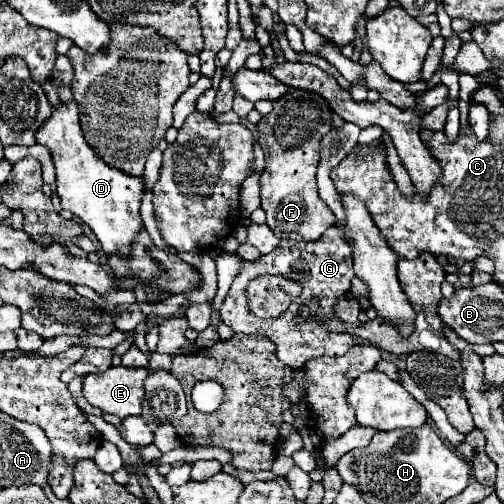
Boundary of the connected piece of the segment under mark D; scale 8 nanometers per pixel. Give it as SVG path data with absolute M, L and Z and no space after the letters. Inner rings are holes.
M71 100L69 104L59 104L53 108L53 114L43 122L43 126L35 132L37 144L43 144L53 158L55 174L57 174L57 190L61 208L73 212L81 218L97 236L107 256L113 252L129 254L131 240L141 230L141 196L143 196L143 180L137 176L123 174L113 166L107 166L95 150L85 142L81 126L79 126L79 112L77 102Z

